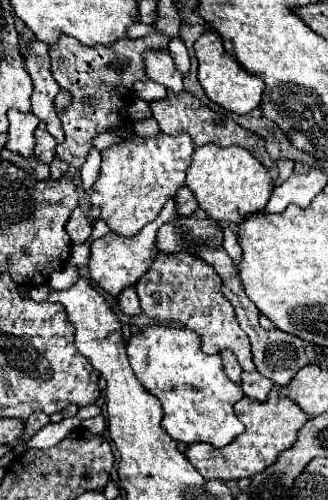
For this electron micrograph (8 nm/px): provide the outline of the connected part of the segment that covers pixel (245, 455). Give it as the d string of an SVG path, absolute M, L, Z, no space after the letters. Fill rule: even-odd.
M273 387L269 397L261 403L249 397L243 397L241 401L235 403L235 411L239 421L245 425L245 433L241 433L233 443L229 443L223 449L215 449L205 443L197 443L187 447L185 457L195 465L195 469L205 477L205 479L221 479L221 481L231 481L231 479L243 479L243 477L253 477L267 469L267 465L273 465L283 449L289 449L297 441L299 429L307 423L307 413L295 405L289 397L279 395L279 387Z

